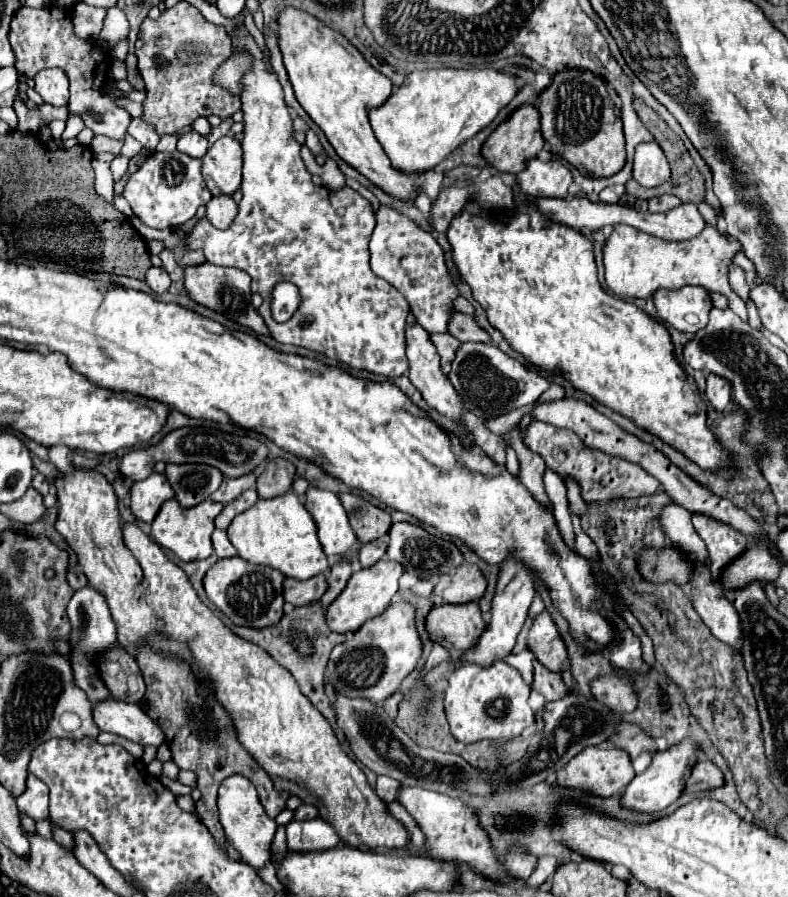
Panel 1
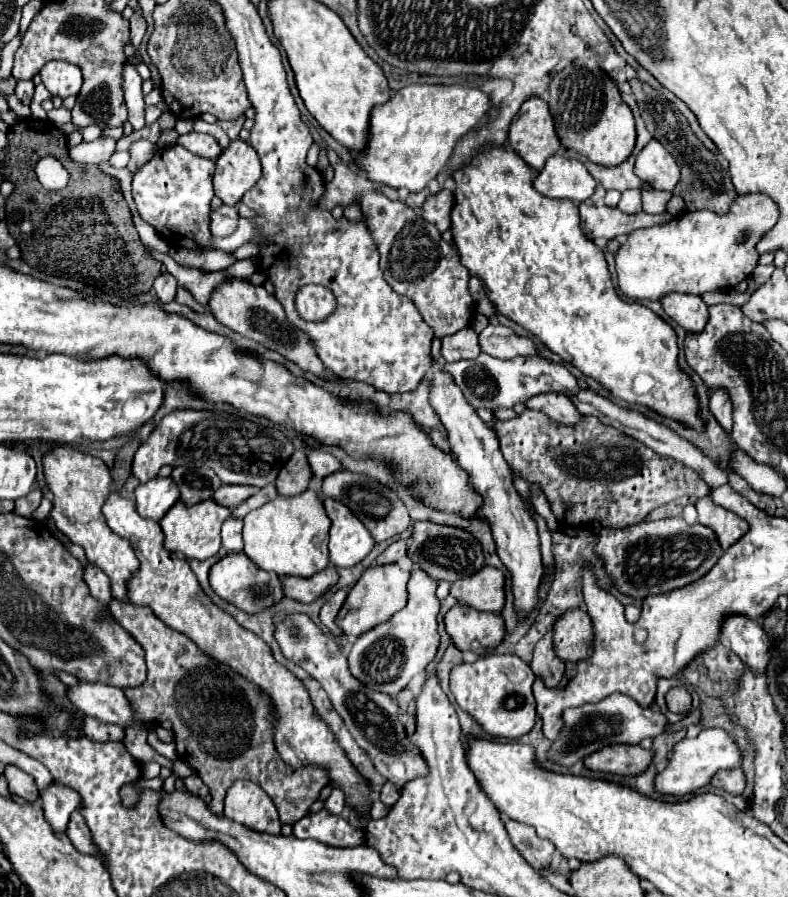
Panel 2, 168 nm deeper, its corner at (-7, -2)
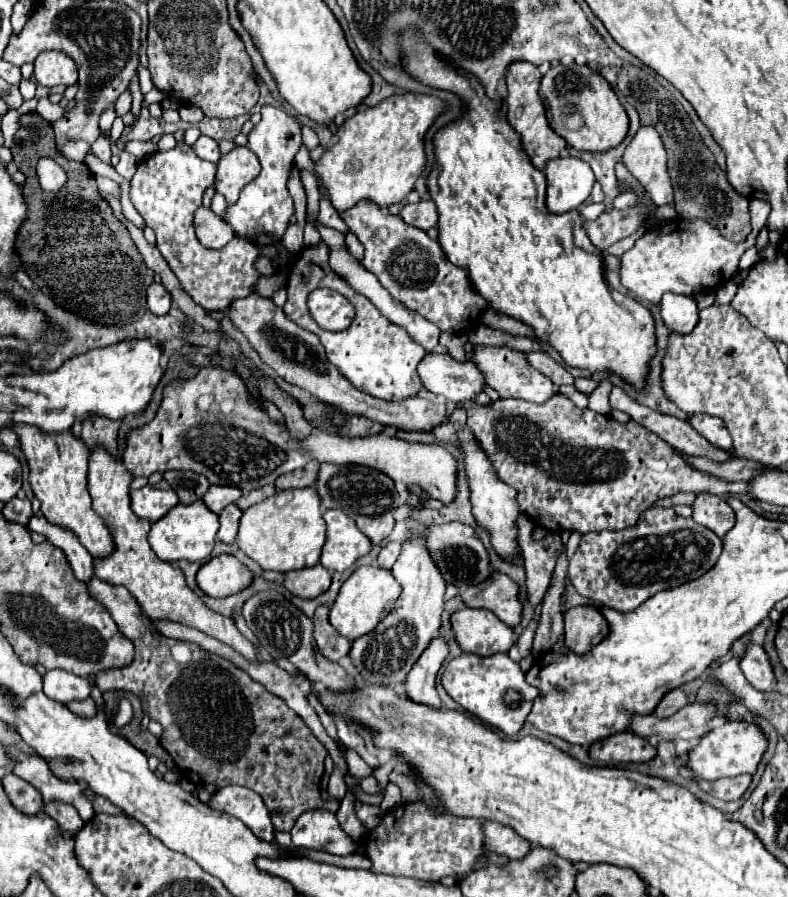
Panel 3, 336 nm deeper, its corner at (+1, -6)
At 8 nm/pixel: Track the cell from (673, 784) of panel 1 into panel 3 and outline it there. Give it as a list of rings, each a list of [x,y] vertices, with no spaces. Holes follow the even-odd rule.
[[[726,721],[722,727],[708,731],[696,747],[688,751],[686,767],[692,771],[692,777],[716,781],[722,777],[738,777],[742,773],[756,773],[756,765],[760,763],[762,755],[766,751],[766,735],[750,723],[742,721]]]

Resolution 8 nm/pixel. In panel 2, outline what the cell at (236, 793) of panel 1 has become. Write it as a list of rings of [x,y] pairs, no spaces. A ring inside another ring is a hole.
[[[236,781],[228,789],[224,815],[252,827],[254,831],[280,833],[282,827],[272,799],[252,781]]]

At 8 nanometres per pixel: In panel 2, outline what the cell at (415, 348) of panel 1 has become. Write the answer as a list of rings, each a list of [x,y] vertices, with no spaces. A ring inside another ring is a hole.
[[[434,363],[432,371],[434,371],[434,385],[430,389],[430,405],[438,413],[448,433],[450,449],[456,455],[458,465],[468,473],[470,485],[482,497],[480,511],[484,519],[490,523],[496,553],[512,575],[512,593],[518,615],[526,615],[536,607],[538,585],[544,573],[536,521],[532,519],[524,499],[518,495],[514,487],[512,471],[508,471],[508,463],[504,463],[504,457],[500,455],[496,433],[476,415],[476,411],[468,405],[464,395],[460,395],[460,389],[452,383],[452,379],[448,379],[448,373],[442,371],[442,363]]]

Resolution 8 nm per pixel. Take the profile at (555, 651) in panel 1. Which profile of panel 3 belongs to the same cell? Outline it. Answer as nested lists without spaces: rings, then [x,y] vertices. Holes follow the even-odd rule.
[[[572,607],[564,613],[564,645],[568,651],[582,655],[588,653],[596,639],[608,635],[608,625],[594,607]]]

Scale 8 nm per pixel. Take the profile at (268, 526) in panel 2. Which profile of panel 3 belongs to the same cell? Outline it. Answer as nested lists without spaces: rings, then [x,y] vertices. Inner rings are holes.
[[[304,487],[296,491],[281,491],[258,505],[252,505],[240,519],[238,549],[244,551],[264,571],[286,573],[314,567],[320,559],[324,535],[326,523],[320,511],[320,497],[314,487]]]

